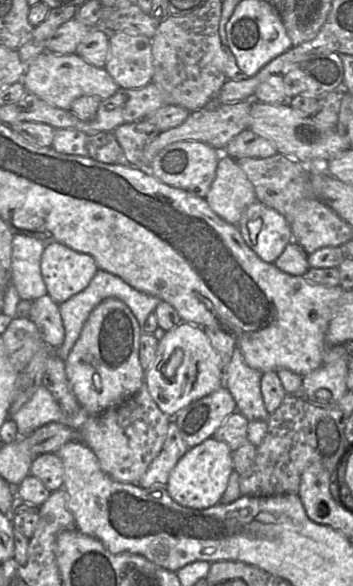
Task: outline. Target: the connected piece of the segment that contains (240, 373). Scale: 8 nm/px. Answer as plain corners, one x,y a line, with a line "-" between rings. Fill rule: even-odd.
236,347
230,363
224,369
224,386
234,398
237,411
248,421
268,422
270,416
261,393
261,375
246,364
240,349

